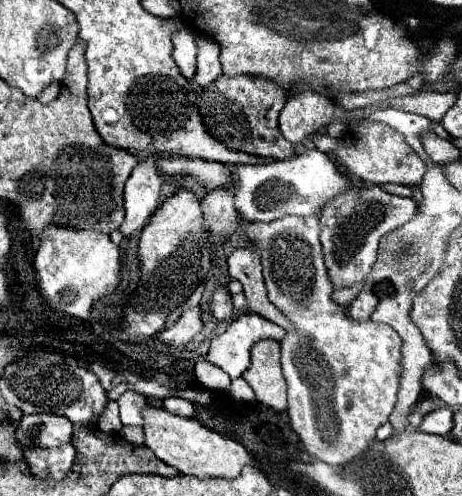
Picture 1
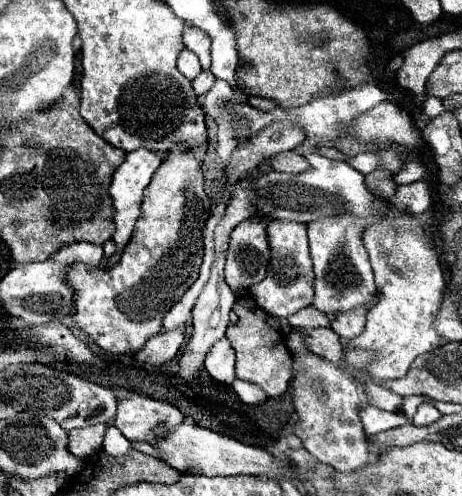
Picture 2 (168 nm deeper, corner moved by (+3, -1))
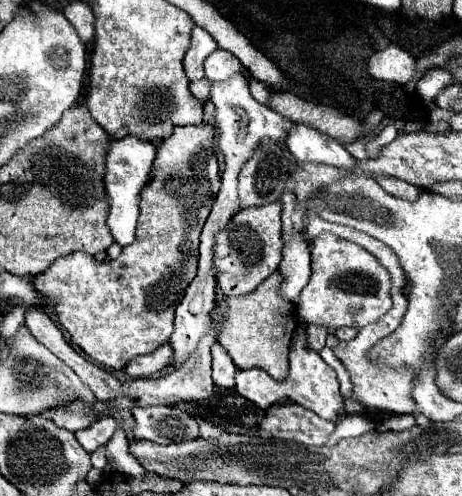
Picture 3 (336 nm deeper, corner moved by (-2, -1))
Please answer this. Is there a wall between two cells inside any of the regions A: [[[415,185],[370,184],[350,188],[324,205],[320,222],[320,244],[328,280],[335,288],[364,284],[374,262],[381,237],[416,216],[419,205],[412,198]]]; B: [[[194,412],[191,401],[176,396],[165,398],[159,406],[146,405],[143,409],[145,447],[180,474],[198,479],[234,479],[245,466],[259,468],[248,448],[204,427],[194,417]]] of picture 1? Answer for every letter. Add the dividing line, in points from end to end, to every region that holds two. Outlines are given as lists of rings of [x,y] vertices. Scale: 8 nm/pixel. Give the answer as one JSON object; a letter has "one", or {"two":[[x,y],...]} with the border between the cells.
{"A":{"two":[[380,187],[393,194],[411,197]]},"B":{"two":[[158,406],[174,414],[193,417]]}}

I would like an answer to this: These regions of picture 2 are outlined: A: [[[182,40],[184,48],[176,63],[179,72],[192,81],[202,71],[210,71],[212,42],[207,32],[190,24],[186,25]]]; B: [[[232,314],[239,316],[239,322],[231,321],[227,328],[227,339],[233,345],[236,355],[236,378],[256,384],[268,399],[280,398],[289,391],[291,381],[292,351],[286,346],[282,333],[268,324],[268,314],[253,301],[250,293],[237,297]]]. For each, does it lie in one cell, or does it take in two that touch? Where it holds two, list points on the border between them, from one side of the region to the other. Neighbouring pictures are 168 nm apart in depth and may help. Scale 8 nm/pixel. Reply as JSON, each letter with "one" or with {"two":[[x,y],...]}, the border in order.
{"A":{"two":[[184,47],[187,47],[197,57],[202,70]]},"B":"one"}

